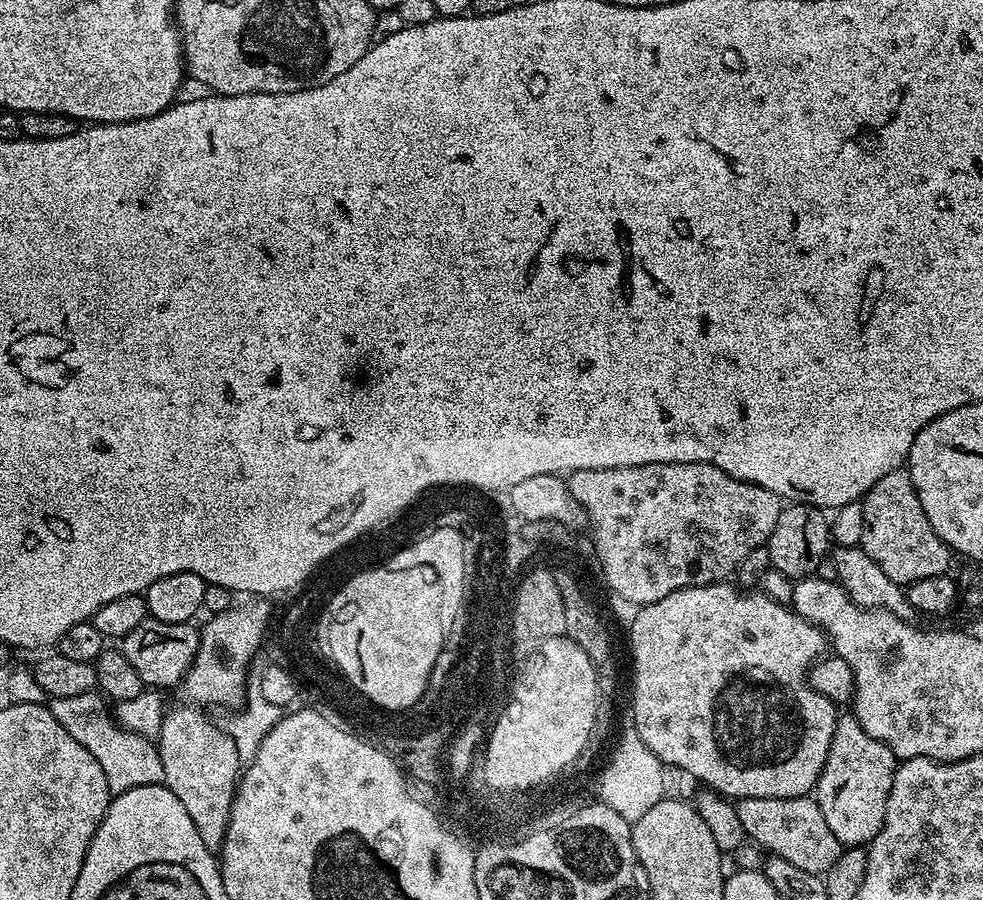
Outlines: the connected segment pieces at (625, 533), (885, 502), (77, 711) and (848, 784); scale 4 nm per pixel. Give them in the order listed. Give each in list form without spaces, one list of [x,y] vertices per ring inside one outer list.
[[[666,462],[665,464],[643,464],[642,466],[626,466],[625,468],[588,468],[586,471],[582,471],[580,476],[576,476],[576,480],[573,481],[573,491],[584,504],[588,504],[588,510],[592,514],[596,540],[594,556],[598,561],[598,568],[600,566],[601,570],[604,571],[605,582],[626,603],[636,604],[635,606],[653,604],[666,598],[666,594],[674,594],[683,588],[697,588],[699,584],[715,584],[727,581],[740,568],[743,560],[755,547],[767,545],[782,509],[781,497],[766,490],[761,484],[751,484],[745,480],[734,478],[730,474],[726,474],[726,470],[706,462]]]
[[[897,470],[878,478],[870,491],[862,497],[864,506],[864,539],[862,547],[876,566],[894,583],[907,586],[949,571],[950,549],[930,526],[922,502],[914,490],[914,482],[906,470]]]
[[[90,691],[70,698],[52,700],[50,707],[54,718],[60,720],[61,726],[68,731],[70,738],[86,746],[86,750],[90,750],[90,754],[98,758],[98,766],[102,766],[108,788],[112,793],[119,794],[151,784],[164,784],[164,771],[157,745],[153,741],[151,744],[147,740],[149,737],[139,731],[129,730],[127,727],[119,728],[104,713],[104,704],[106,705],[106,700],[103,695]]]
[[[878,738],[870,740],[832,740],[828,751],[828,762],[824,765],[824,773],[816,781],[814,799],[820,804],[822,818],[826,818],[834,838],[842,846],[867,846],[879,834],[886,818],[886,802],[892,789],[892,779],[898,767],[896,755],[890,746],[884,745]]]

